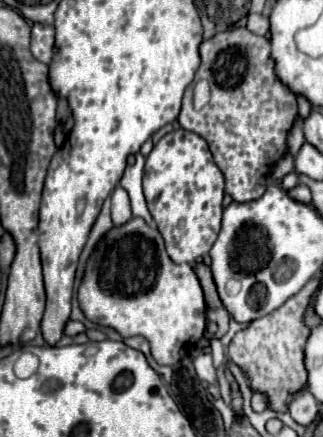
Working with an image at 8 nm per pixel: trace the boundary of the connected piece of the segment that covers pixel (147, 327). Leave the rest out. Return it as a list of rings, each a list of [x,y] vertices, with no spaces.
[[[132,217],[120,227],[112,227],[92,249],[82,283],[78,287],[78,303],[86,319],[116,329],[122,337],[140,335],[150,343],[152,357],[158,365],[176,365],[186,357],[204,335],[206,327],[206,305],[200,281],[194,269],[186,265],[176,265],[164,247],[164,239],[156,227],[150,227],[144,219]]]

